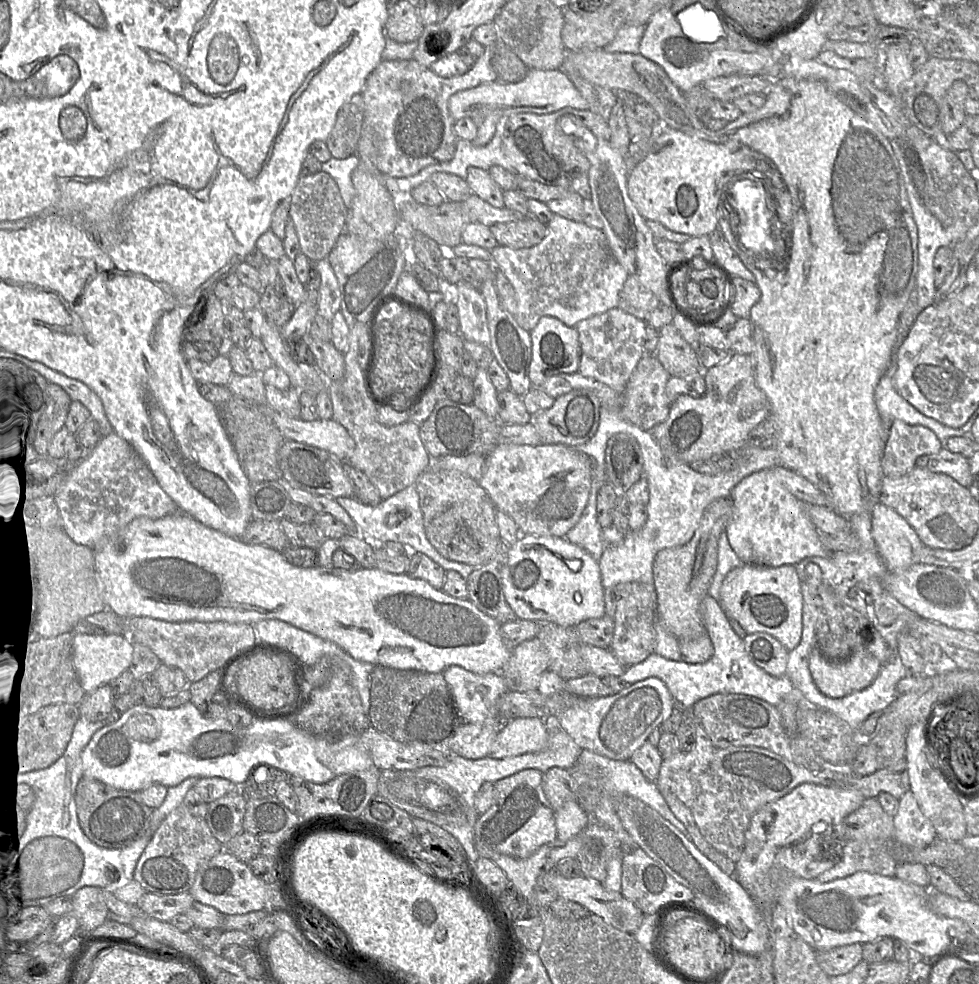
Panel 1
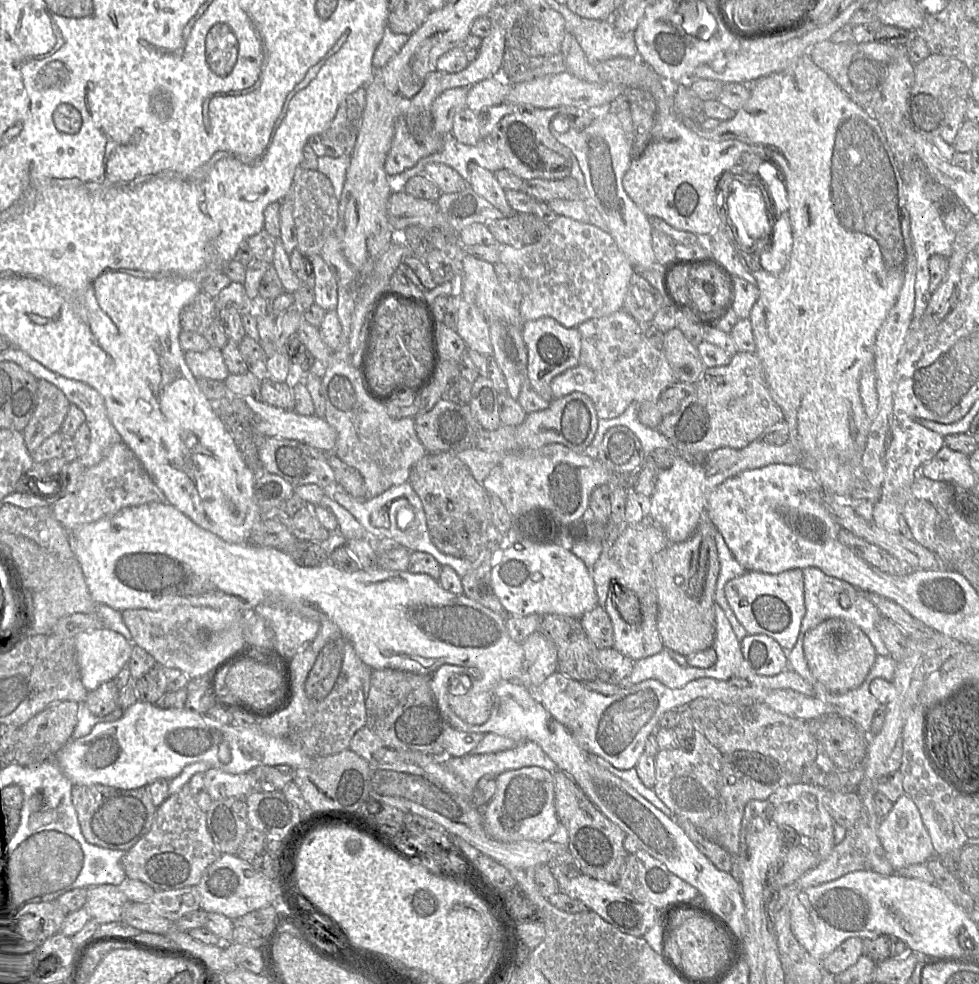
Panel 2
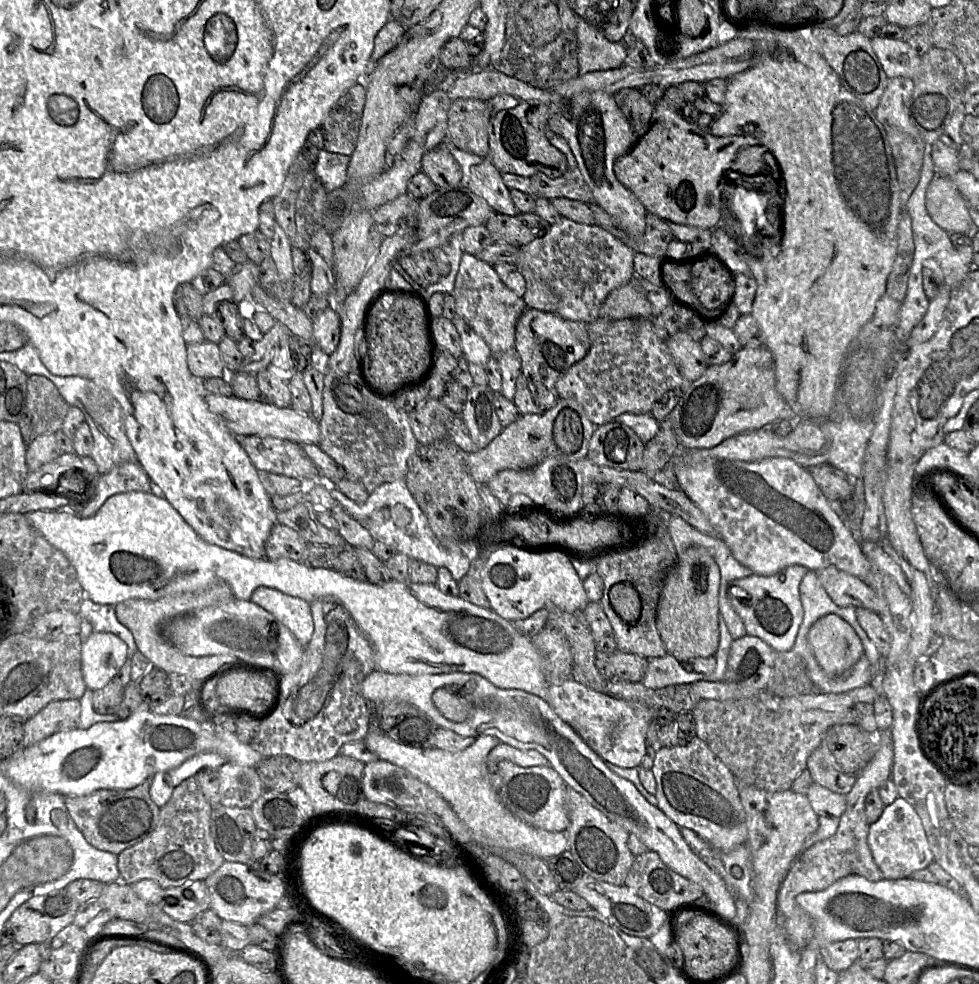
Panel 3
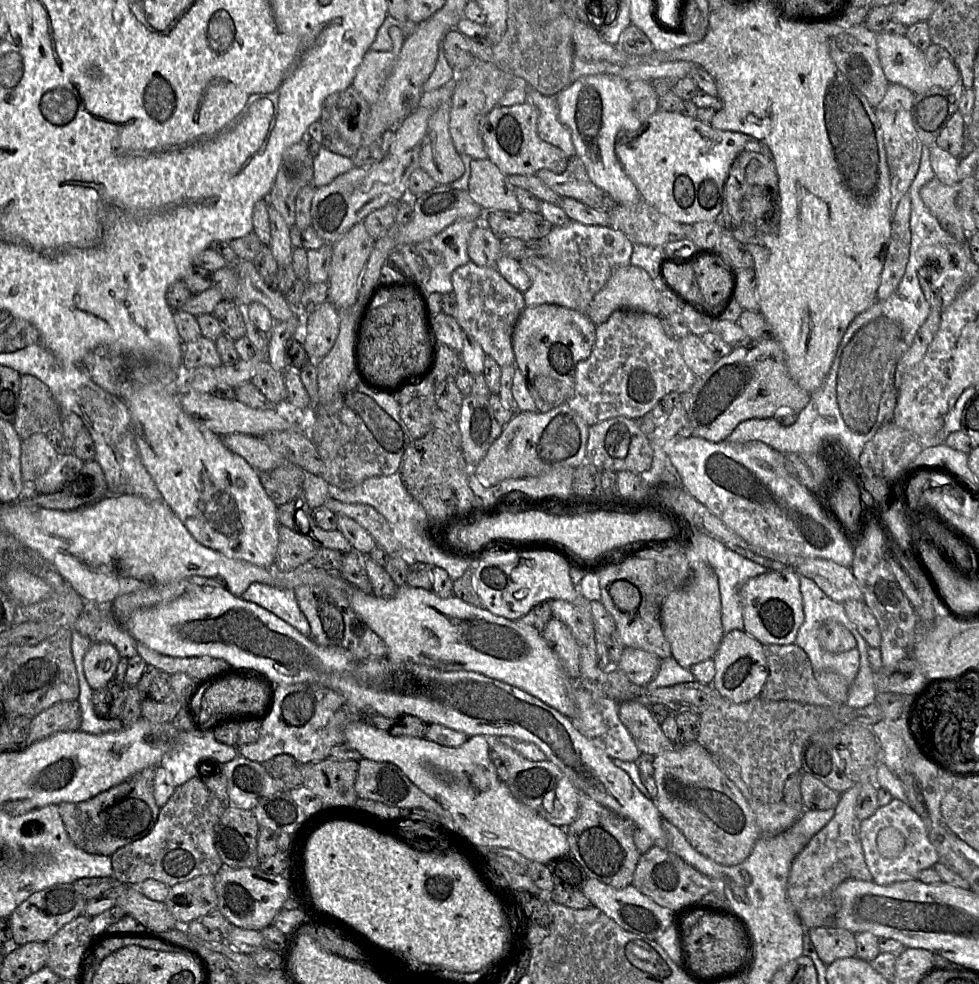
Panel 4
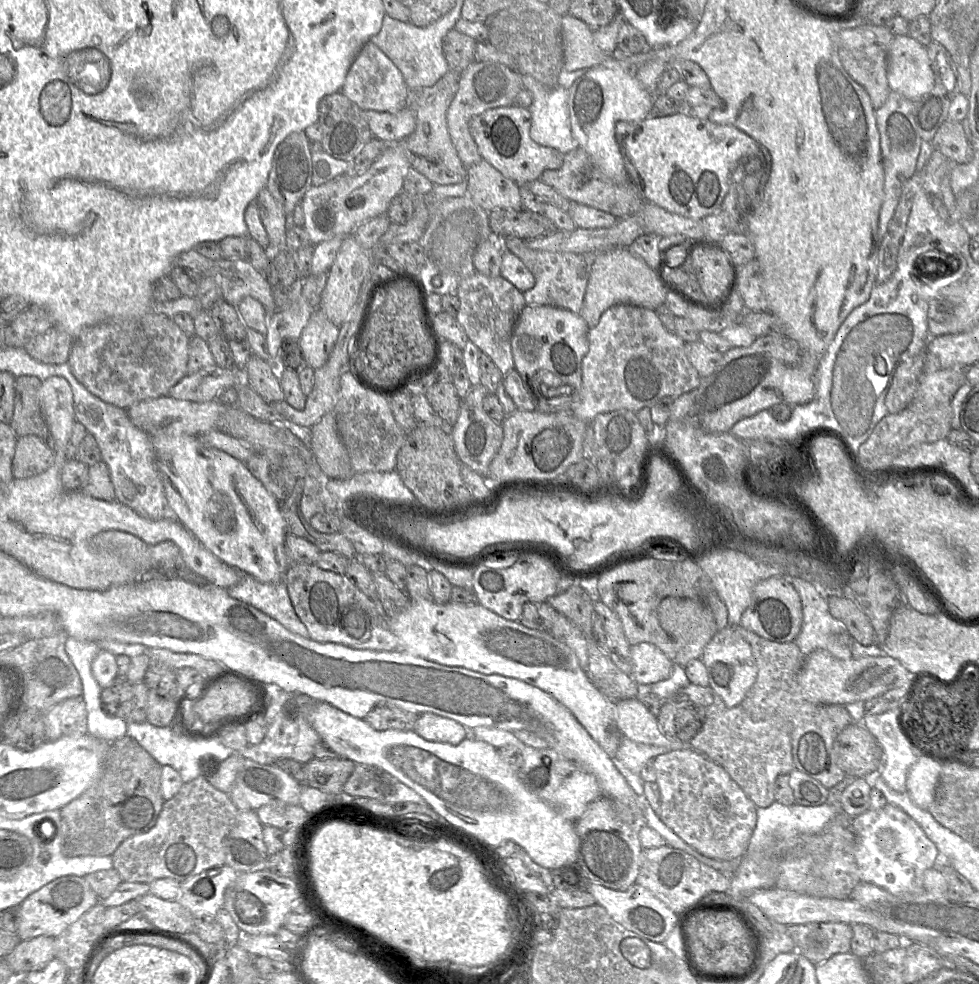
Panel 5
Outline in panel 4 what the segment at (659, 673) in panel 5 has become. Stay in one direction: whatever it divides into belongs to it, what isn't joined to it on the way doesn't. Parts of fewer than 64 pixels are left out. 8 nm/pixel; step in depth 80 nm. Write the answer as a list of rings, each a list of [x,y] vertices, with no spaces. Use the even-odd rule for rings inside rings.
[[[636,648],[624,649],[616,667],[622,671],[631,682],[645,687],[657,674],[661,659],[655,654]]]

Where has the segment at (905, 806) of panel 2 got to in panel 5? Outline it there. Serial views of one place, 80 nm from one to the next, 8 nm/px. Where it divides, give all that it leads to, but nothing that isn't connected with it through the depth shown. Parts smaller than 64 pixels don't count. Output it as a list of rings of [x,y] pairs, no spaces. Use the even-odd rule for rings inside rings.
[[[890,803],[878,810],[868,810],[864,814],[854,817],[852,830],[856,835],[855,861],[860,881],[874,884],[893,895],[922,891],[925,871],[938,867],[940,862],[939,850],[917,822],[901,808]]]

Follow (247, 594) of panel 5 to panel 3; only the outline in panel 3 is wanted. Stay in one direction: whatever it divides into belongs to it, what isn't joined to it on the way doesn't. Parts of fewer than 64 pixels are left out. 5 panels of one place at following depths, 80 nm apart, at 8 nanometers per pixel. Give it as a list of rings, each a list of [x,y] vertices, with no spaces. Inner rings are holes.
[[[266,586],[257,587],[250,601],[276,617],[302,646],[309,643],[314,624],[308,602]]]

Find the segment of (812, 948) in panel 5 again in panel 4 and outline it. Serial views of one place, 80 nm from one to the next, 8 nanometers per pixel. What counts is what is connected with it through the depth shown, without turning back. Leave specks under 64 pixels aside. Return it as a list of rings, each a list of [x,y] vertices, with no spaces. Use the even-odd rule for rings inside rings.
[[[837,926],[807,930],[819,958],[829,965],[842,958],[856,956],[855,934]]]

